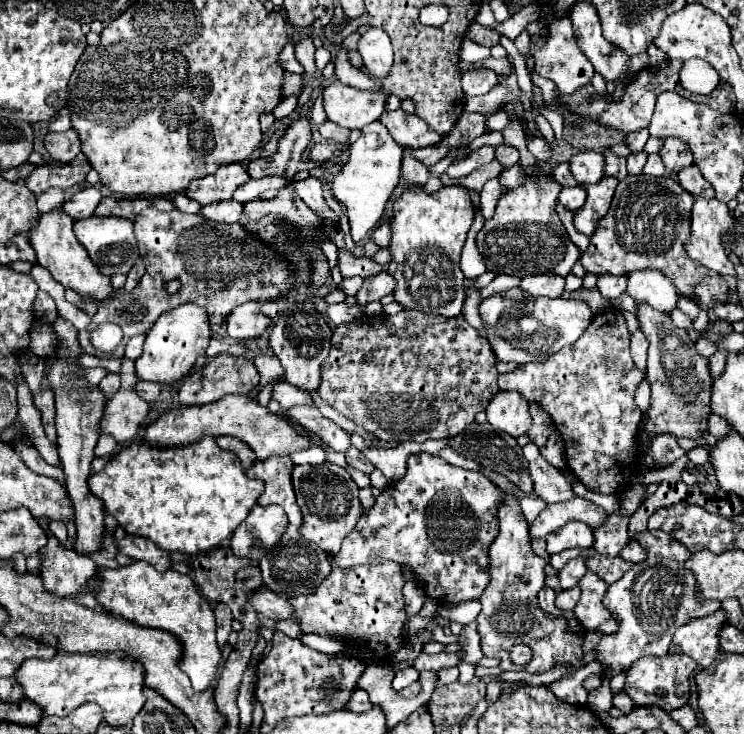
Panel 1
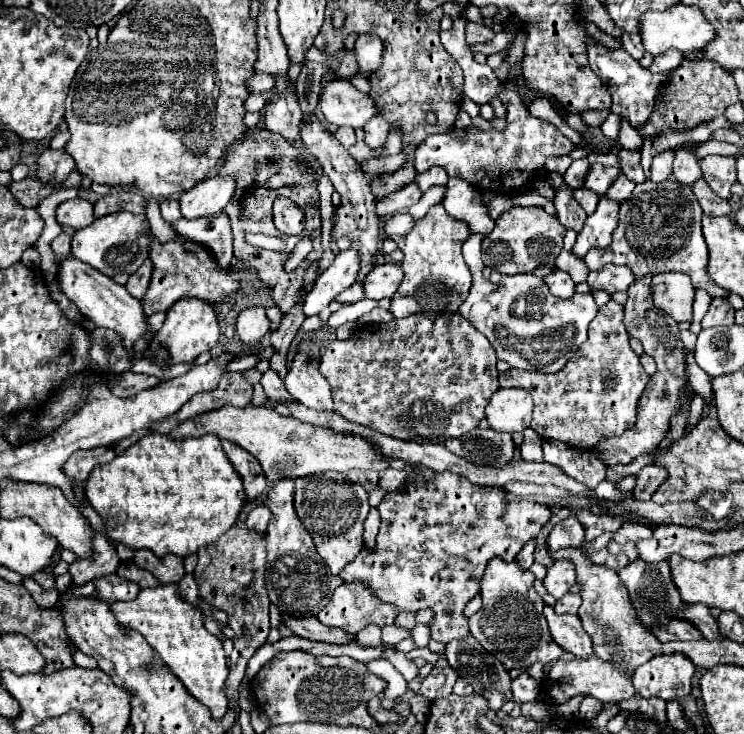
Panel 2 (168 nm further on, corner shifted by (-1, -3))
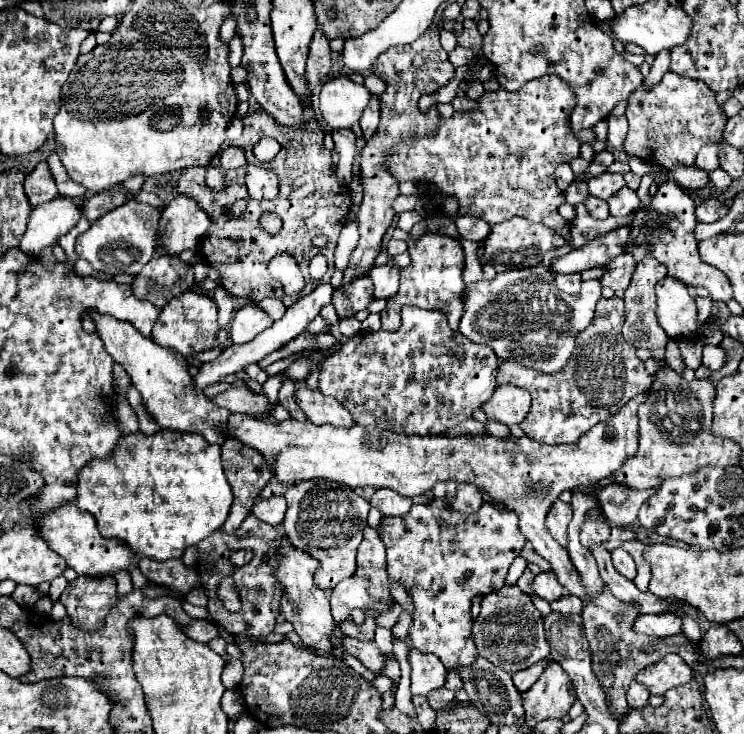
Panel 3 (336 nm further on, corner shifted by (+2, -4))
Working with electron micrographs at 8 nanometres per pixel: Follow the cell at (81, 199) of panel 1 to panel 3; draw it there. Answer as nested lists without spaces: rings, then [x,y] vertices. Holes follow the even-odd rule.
[[[56,198],[44,206],[36,206],[28,218],[28,228],[22,236],[20,250],[38,256],[44,248],[64,236],[78,222],[78,218],[80,208],[68,198]]]

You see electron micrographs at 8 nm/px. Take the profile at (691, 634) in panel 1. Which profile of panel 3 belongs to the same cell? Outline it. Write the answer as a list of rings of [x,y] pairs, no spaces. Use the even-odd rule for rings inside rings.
[[[670,612],[666,614],[640,614],[634,622],[634,630],[638,634],[652,634],[652,636],[672,636],[678,634],[682,620]]]

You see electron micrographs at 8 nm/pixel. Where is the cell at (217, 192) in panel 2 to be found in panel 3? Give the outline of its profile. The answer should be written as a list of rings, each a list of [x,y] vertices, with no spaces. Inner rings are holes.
[[[176,196],[160,216],[158,246],[170,256],[194,250],[210,226],[208,214],[192,198]]]

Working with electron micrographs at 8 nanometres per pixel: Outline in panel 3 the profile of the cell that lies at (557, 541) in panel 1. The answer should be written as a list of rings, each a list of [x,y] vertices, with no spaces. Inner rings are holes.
[[[556,500],[546,516],[546,528],[560,546],[566,546],[566,528],[570,520],[572,520],[572,506],[562,500]]]

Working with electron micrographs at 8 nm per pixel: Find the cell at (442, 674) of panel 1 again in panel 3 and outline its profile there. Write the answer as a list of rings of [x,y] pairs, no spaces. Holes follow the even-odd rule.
[[[448,688],[432,690],[432,692],[428,694],[428,702],[430,702],[430,706],[432,706],[434,710],[438,710],[438,712],[440,712],[440,710],[450,712],[450,710],[456,708],[456,696],[454,696],[454,692],[448,690]]]

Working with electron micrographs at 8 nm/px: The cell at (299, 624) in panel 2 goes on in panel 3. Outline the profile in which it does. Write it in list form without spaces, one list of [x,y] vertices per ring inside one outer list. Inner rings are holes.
[[[338,626],[334,628],[334,634],[332,634],[332,640],[338,642],[342,640],[344,648],[356,656],[368,670],[372,670],[374,674],[382,674],[384,668],[386,668],[386,656],[380,652],[380,648],[376,646],[376,642],[362,642],[362,640],[356,640],[356,638],[350,638],[346,636]]]

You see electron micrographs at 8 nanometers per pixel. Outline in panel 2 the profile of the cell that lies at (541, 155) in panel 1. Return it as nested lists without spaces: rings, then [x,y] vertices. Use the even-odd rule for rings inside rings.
[[[565,155],[565,157],[549,157],[545,169],[547,169],[547,171],[557,171],[557,173],[563,175],[569,165],[571,165],[571,157],[567,157],[567,155]]]

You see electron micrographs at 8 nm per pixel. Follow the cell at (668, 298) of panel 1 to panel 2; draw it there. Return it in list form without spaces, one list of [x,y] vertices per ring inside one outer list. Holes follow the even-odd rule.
[[[657,273],[651,279],[655,307],[663,309],[677,323],[693,321],[695,289],[685,273]]]

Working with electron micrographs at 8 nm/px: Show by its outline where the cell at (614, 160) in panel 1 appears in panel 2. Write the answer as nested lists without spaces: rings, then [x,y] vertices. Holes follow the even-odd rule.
[[[619,173],[619,177],[613,181],[611,189],[607,189],[607,197],[611,197],[611,199],[621,203],[621,201],[625,201],[631,195],[633,187],[635,187],[635,183],[627,181],[627,177],[623,177],[623,173]]]

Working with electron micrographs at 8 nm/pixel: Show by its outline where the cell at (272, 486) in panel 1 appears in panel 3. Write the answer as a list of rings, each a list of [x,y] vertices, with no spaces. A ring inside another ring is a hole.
[[[286,538],[282,540],[278,558],[280,558],[280,566],[276,568],[276,578],[286,586],[284,600],[282,600],[282,614],[294,626],[294,630],[300,636],[304,646],[312,648],[316,656],[324,656],[324,658],[332,656],[332,652],[334,652],[332,628],[336,626],[334,618],[330,614],[330,600],[328,600],[332,590],[320,590],[314,586],[314,572],[318,570],[318,562],[314,558],[310,558],[306,552],[292,548]]]

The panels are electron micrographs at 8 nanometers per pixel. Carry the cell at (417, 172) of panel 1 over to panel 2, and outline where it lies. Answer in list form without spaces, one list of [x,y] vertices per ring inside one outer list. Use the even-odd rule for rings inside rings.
[[[413,181],[413,185],[403,185],[403,189],[397,189],[382,201],[377,202],[375,212],[380,219],[386,215],[401,213],[407,207],[411,207],[413,203],[417,203],[421,199],[421,195],[423,193],[421,193],[419,185]]]

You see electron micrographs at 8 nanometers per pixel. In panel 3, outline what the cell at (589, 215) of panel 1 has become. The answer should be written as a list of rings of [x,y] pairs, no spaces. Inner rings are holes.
[[[616,228],[610,234],[568,252],[566,256],[554,258],[550,262],[550,268],[554,274],[572,274],[596,266],[606,266],[612,258],[626,252],[624,246],[628,246],[630,242],[630,232],[630,228]]]

